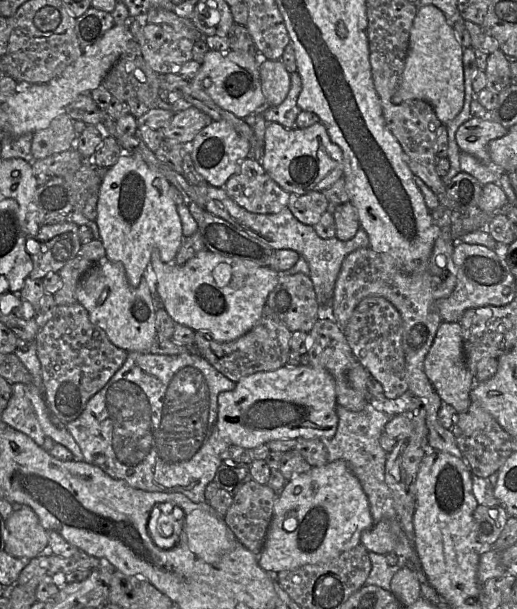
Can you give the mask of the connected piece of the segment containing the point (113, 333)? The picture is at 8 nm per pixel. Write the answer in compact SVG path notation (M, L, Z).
M105 256L87 270L76 288L77 302L87 310L91 323L103 329L115 346L127 352L150 352L157 335L156 309L147 281L151 267L149 263L139 285L132 287L123 264Z

